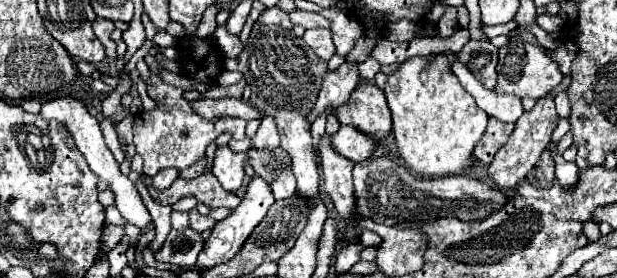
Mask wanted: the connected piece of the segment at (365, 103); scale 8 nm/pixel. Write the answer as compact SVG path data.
M359 83L351 99L335 109L335 117L341 125L351 125L371 137L375 143L385 145L391 133L391 113L383 89L375 83Z

